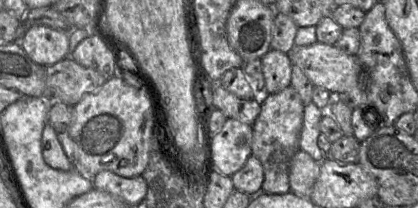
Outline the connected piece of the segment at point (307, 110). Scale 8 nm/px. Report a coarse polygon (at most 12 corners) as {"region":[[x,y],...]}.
{"region":[[304,106],[299,148],[321,163],[327,154],[318,147],[320,121],[326,110]]}

